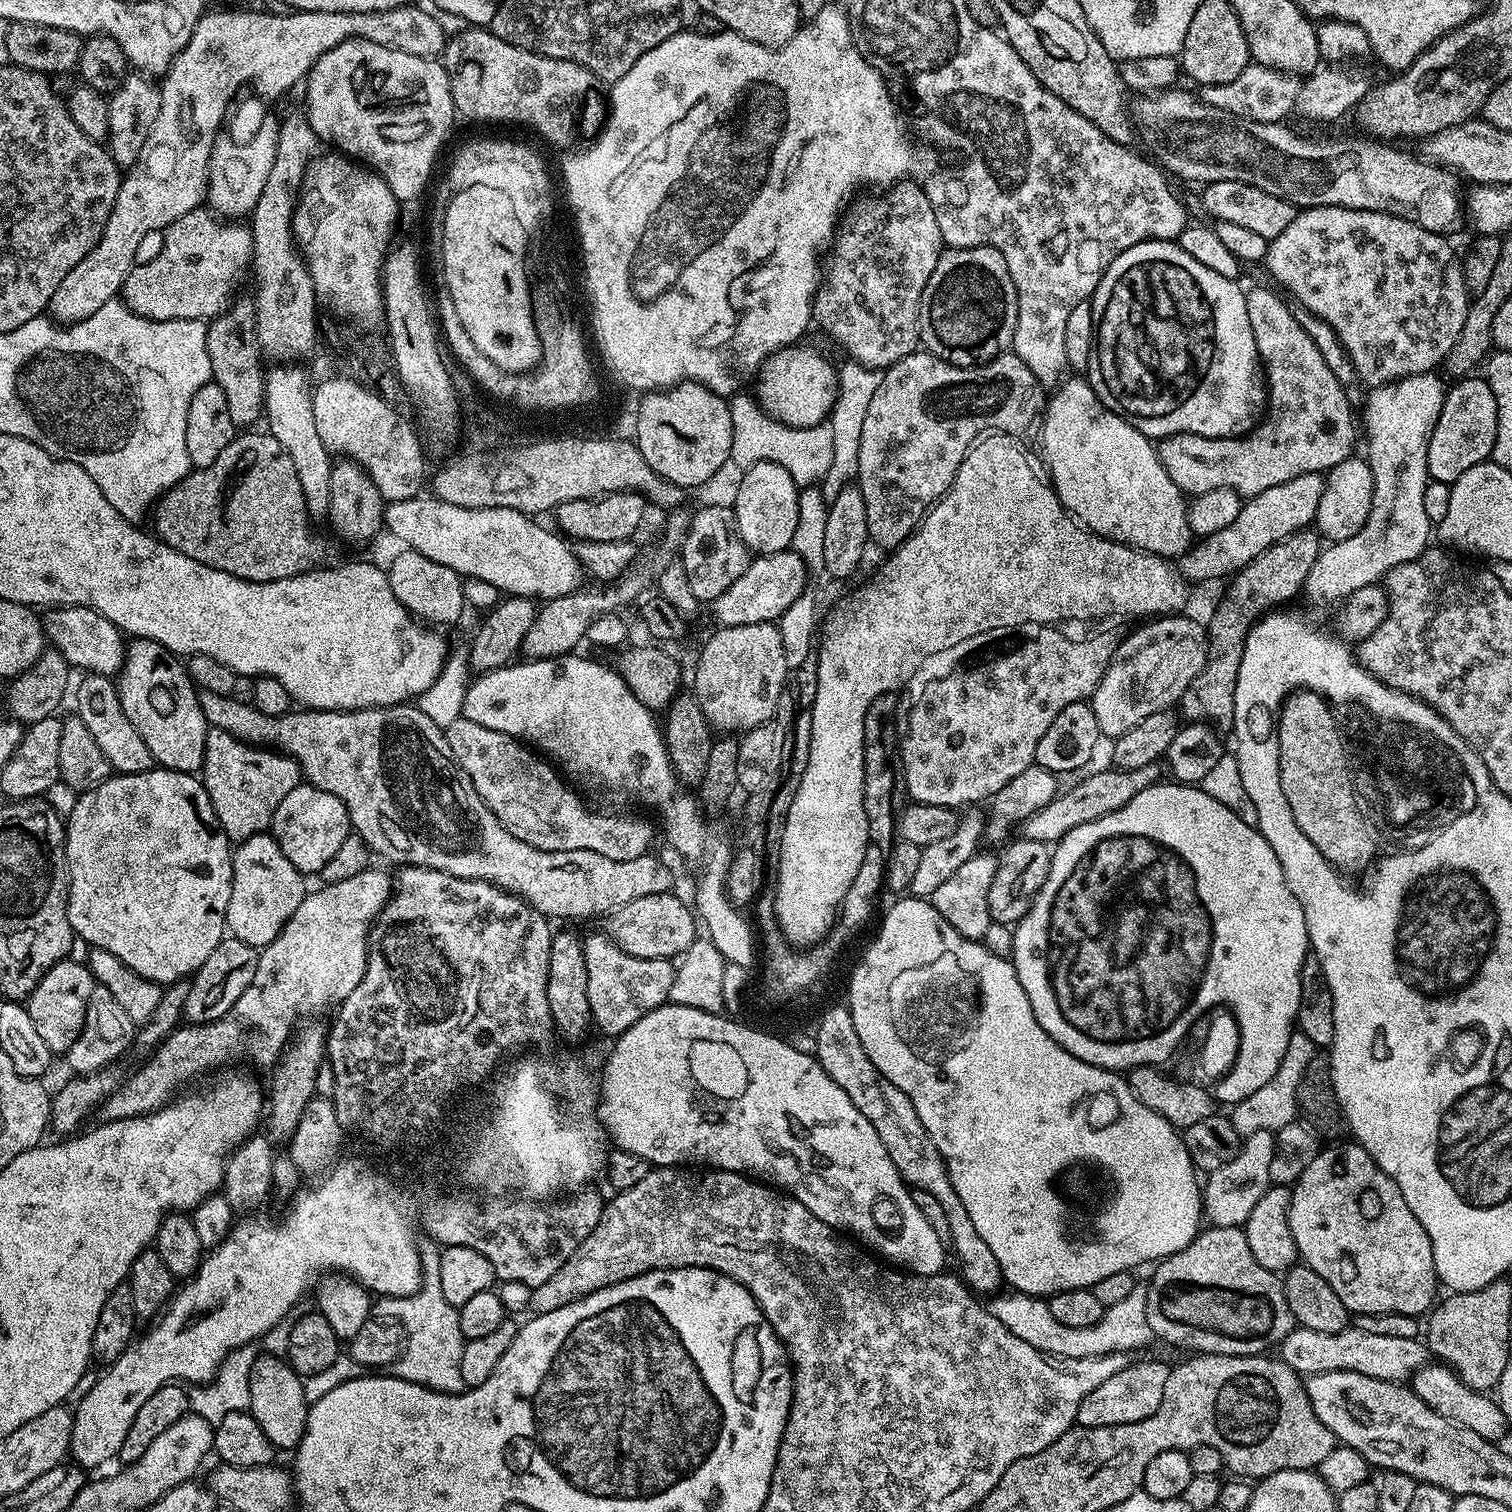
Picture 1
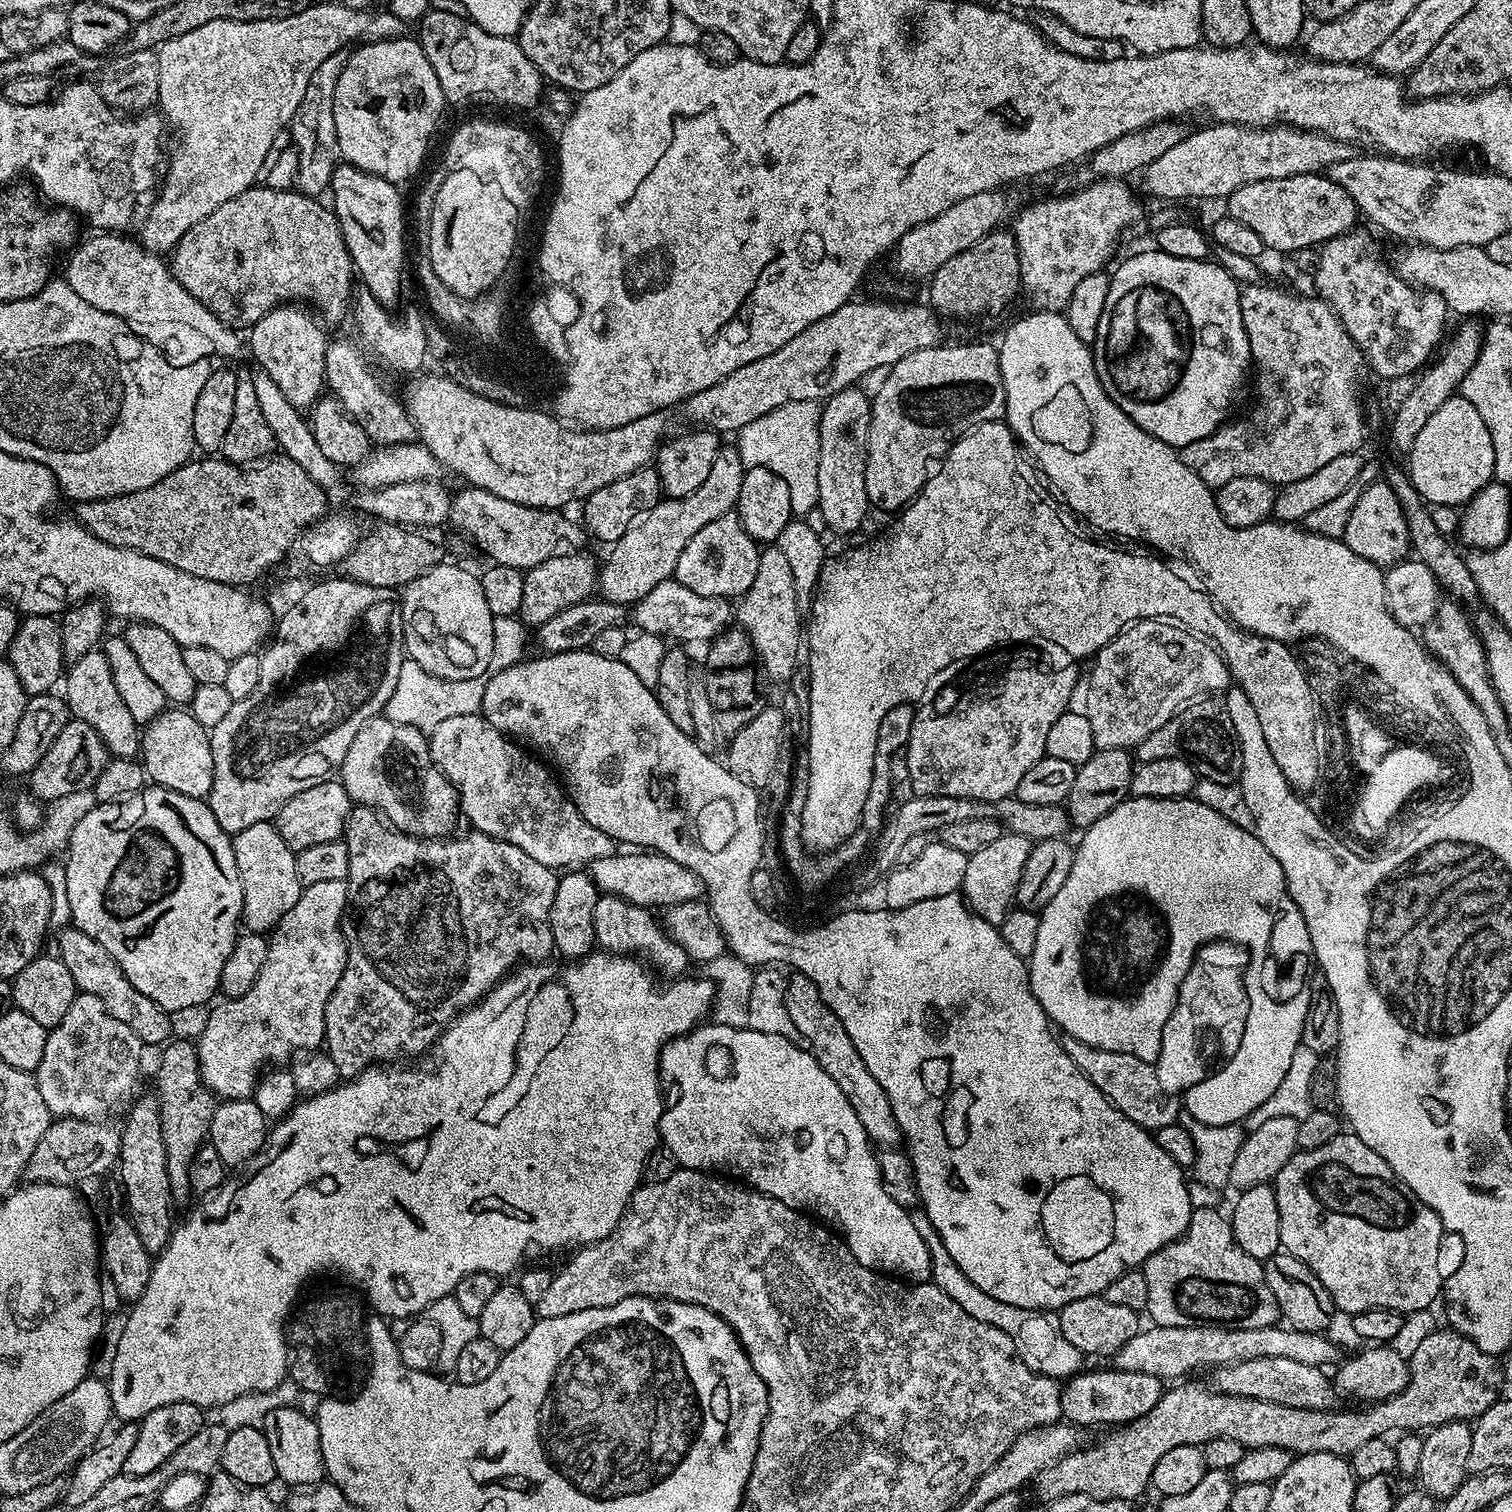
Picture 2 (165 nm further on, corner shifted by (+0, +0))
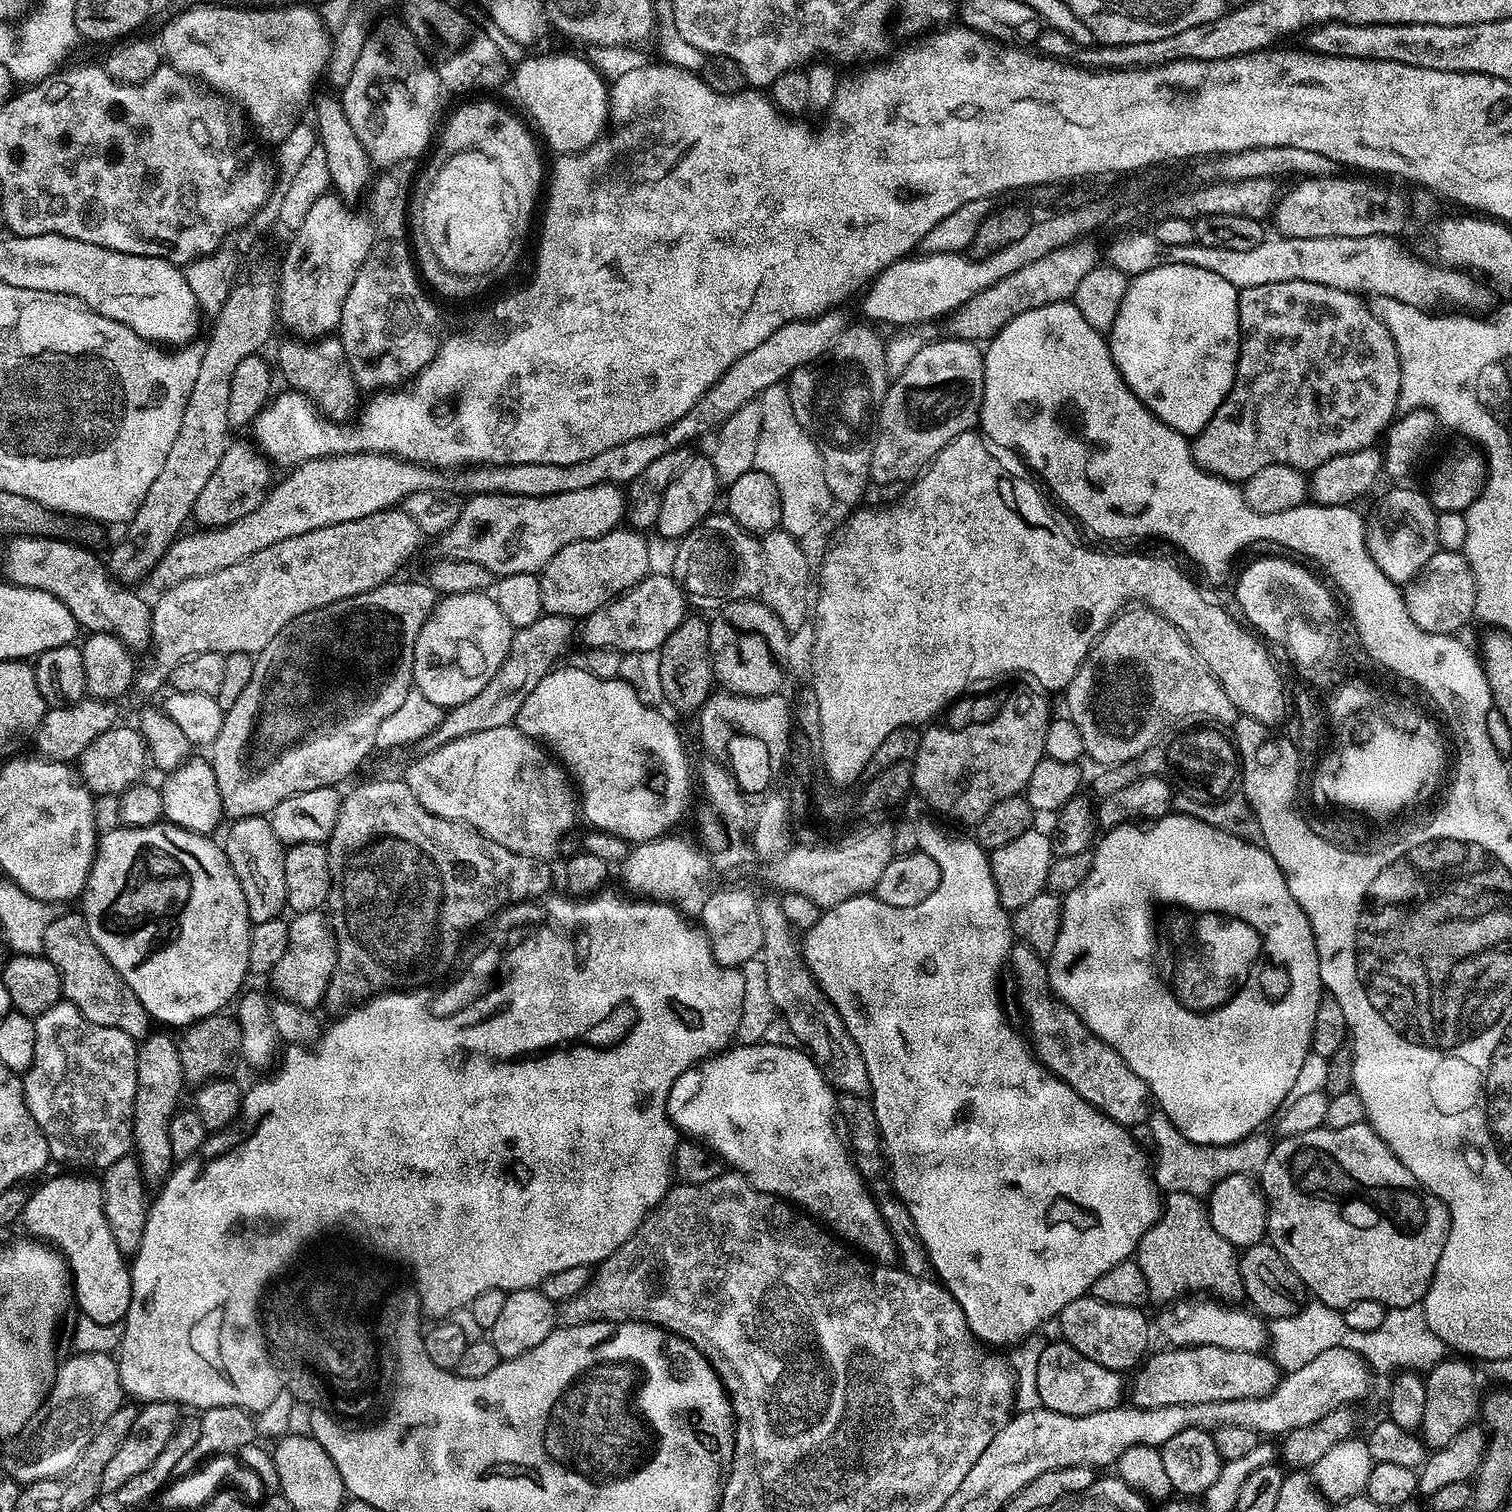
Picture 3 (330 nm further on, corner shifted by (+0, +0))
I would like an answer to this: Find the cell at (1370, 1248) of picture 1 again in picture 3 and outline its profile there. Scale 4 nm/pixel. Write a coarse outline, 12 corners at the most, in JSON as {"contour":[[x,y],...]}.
{"contour":[[1365,1122],[1277,1139],[1267,1239],[1319,1303],[1423,1301],[1448,1207]]}

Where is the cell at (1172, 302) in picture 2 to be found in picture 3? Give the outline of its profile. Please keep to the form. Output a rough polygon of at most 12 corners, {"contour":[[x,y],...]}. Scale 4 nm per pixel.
{"contour":[[1163,264],[1106,339],[1128,389],[1194,438],[1230,394],[1238,290]]}

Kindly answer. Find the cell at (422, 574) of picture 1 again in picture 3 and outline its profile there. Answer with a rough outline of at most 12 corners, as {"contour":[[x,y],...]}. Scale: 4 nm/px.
{"contour":[[484,592],[437,599],[412,683],[439,708],[468,703],[514,629]]}

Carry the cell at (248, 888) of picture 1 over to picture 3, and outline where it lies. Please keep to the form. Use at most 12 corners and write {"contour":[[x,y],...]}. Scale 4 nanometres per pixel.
{"contour":[[267,815],[232,820],[222,847],[253,924],[288,902],[286,846]]}

